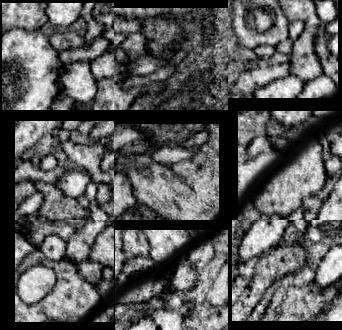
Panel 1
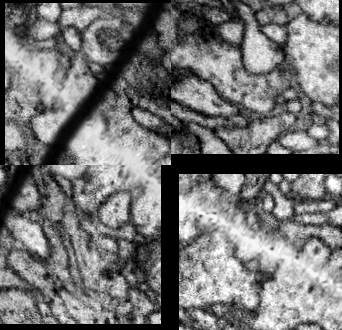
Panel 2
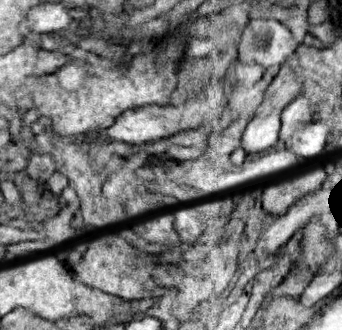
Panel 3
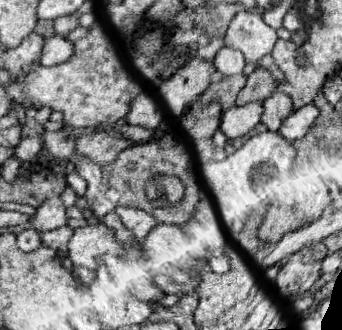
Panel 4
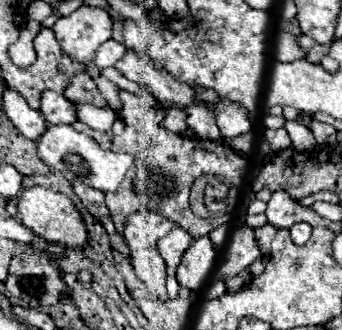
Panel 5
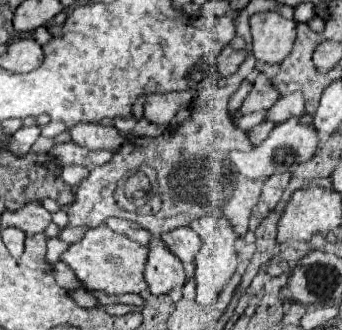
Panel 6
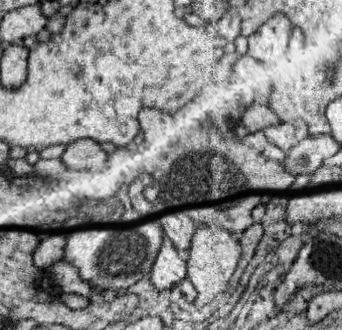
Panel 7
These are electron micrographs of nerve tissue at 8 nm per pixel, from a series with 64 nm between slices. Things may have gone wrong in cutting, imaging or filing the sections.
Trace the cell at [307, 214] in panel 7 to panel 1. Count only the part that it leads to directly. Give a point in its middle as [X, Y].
[302, 171]

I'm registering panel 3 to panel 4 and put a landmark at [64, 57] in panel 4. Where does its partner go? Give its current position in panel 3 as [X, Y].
[48, 69]

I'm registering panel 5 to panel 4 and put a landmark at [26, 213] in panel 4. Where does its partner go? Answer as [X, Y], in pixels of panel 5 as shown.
[297, 204]

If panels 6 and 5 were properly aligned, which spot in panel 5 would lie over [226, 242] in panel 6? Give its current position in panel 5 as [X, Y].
[136, 249]

